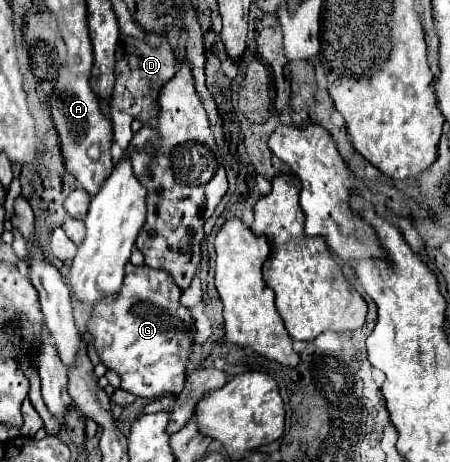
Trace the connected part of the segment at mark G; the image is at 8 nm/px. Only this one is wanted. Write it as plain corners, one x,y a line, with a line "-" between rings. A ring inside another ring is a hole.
129,262
119,292
107,296
107,300
99,304
99,310
91,312
87,322
91,342
101,362
119,374
123,390
141,398
179,394
183,390
195,320
191,310
179,302
181,294
183,290
175,286
169,272

